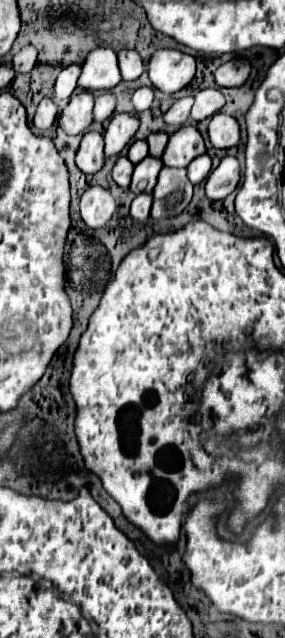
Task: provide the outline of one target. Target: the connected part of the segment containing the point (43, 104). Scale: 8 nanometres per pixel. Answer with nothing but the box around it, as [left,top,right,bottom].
[34,97,58,131]

